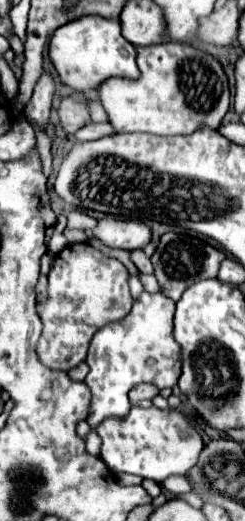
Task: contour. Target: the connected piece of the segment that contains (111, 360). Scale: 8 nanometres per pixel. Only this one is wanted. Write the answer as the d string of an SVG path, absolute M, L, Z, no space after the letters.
M143 291L133 309L119 321L99 329L91 341L87 353L87 365L91 367L85 383L91 389L91 407L87 423L95 429L107 417L123 419L131 403L127 393L139 383L151 383L159 389L175 387L181 375L181 347L173 339L173 313L175 301L163 293Z

